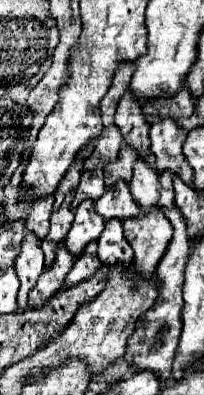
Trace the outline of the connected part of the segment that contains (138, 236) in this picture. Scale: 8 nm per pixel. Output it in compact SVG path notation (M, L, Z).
M150 211L150 215L140 215L138 219L124 219L124 235L134 249L136 271L152 277L172 239L170 221L162 211Z

